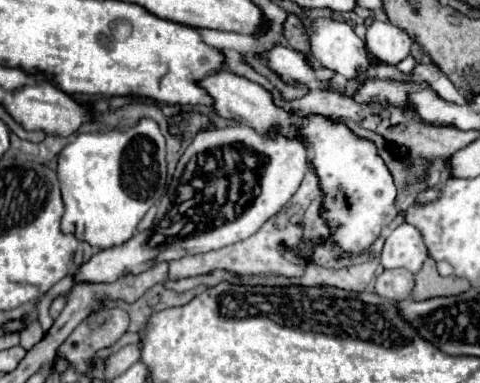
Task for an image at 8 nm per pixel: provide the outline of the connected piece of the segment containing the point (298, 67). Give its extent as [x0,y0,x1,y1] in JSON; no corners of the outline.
[265,47,345,91]

